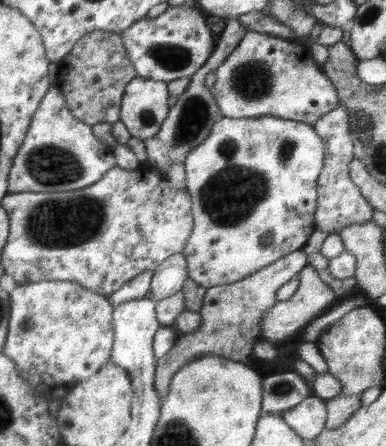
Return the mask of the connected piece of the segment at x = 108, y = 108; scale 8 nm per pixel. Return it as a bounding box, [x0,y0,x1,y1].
[58,30,137,126]

